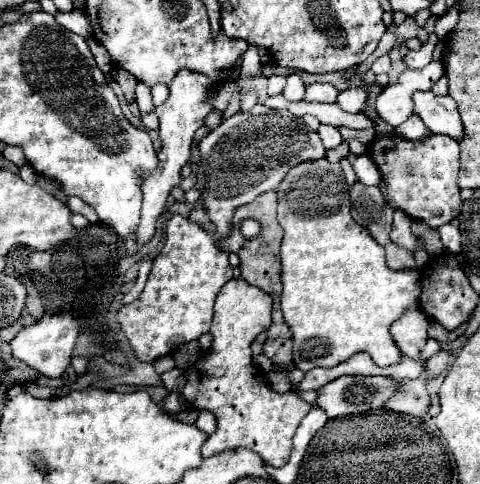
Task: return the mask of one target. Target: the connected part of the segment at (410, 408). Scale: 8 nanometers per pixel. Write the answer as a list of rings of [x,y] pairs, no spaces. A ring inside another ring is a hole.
[[[425,378],[401,382],[397,392],[383,406],[391,412],[401,412],[401,414],[409,414],[415,418],[423,418],[423,414],[427,414],[431,408],[429,394],[425,388]]]

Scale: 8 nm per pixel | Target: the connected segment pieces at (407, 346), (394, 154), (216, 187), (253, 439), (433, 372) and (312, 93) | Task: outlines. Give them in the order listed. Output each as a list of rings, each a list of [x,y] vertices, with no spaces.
[[[413,308],[401,314],[391,324],[391,338],[405,356],[417,358],[421,348],[425,346],[425,340],[429,338],[427,328],[429,328],[429,320],[425,312],[421,308]]]
[[[427,134],[419,140],[407,140],[403,136],[377,136],[369,148],[369,156],[381,172],[381,180],[387,186],[387,202],[393,210],[403,210],[413,220],[423,220],[431,228],[439,228],[451,222],[461,212],[461,198],[457,188],[459,168],[459,142],[445,134]]]
[[[255,104],[249,112],[237,112],[235,116],[223,120],[223,124],[215,130],[211,130],[201,142],[199,142],[199,154],[201,160],[197,162],[195,168],[195,188],[201,192],[201,204],[207,210],[209,222],[215,226],[217,236],[229,236],[231,226],[233,226],[233,212],[247,204],[253,202],[259,194],[275,190],[279,180],[283,180],[285,172],[293,168],[295,164],[301,164],[305,160],[319,160],[325,156],[325,146],[319,138],[317,132],[307,128],[307,124],[293,116],[289,110],[271,110],[267,106]]]
[[[243,278],[229,280],[221,288],[221,292],[215,300],[215,316],[213,316],[213,324],[211,324],[213,344],[203,358],[199,358],[193,366],[187,368],[187,372],[185,372],[187,382],[183,388],[183,398],[185,398],[185,402],[189,402],[189,406],[193,406],[195,410],[209,410],[217,418],[217,432],[213,436],[209,436],[201,448],[201,456],[205,456],[205,458],[213,456],[217,452],[223,452],[223,450],[245,446],[245,448],[257,452],[261,456],[261,460],[265,464],[271,464],[273,468],[281,468],[289,460],[291,438],[293,438],[299,422],[303,420],[303,416],[311,410],[311,404],[307,404],[293,392],[279,394],[279,392],[271,390],[267,386],[265,374],[261,374],[259,368],[253,364],[251,342],[255,340],[257,334],[267,330],[269,324],[271,324],[271,296],[269,294],[261,292],[259,288],[251,288],[249,284],[245,284]]]
[[[439,350],[435,356],[431,356],[429,360],[427,360],[427,372],[425,372],[425,376],[427,378],[437,378],[439,374],[443,374],[443,370],[449,366],[449,362],[451,362],[451,356],[453,354],[447,354],[447,352],[443,352],[443,350]]]
[[[315,82],[311,86],[307,86],[307,92],[305,92],[305,98],[307,102],[337,102],[337,96],[339,96],[339,90],[333,86],[333,84],[321,84],[321,82]]]

